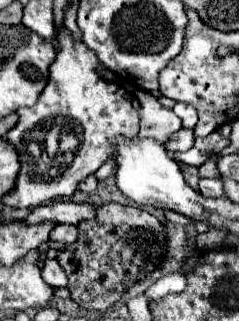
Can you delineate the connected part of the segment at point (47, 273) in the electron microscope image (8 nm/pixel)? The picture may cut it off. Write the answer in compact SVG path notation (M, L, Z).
M46 260L44 268L42 268L42 278L48 286L52 288L64 288L68 284L66 272L60 268L60 264L56 260Z

